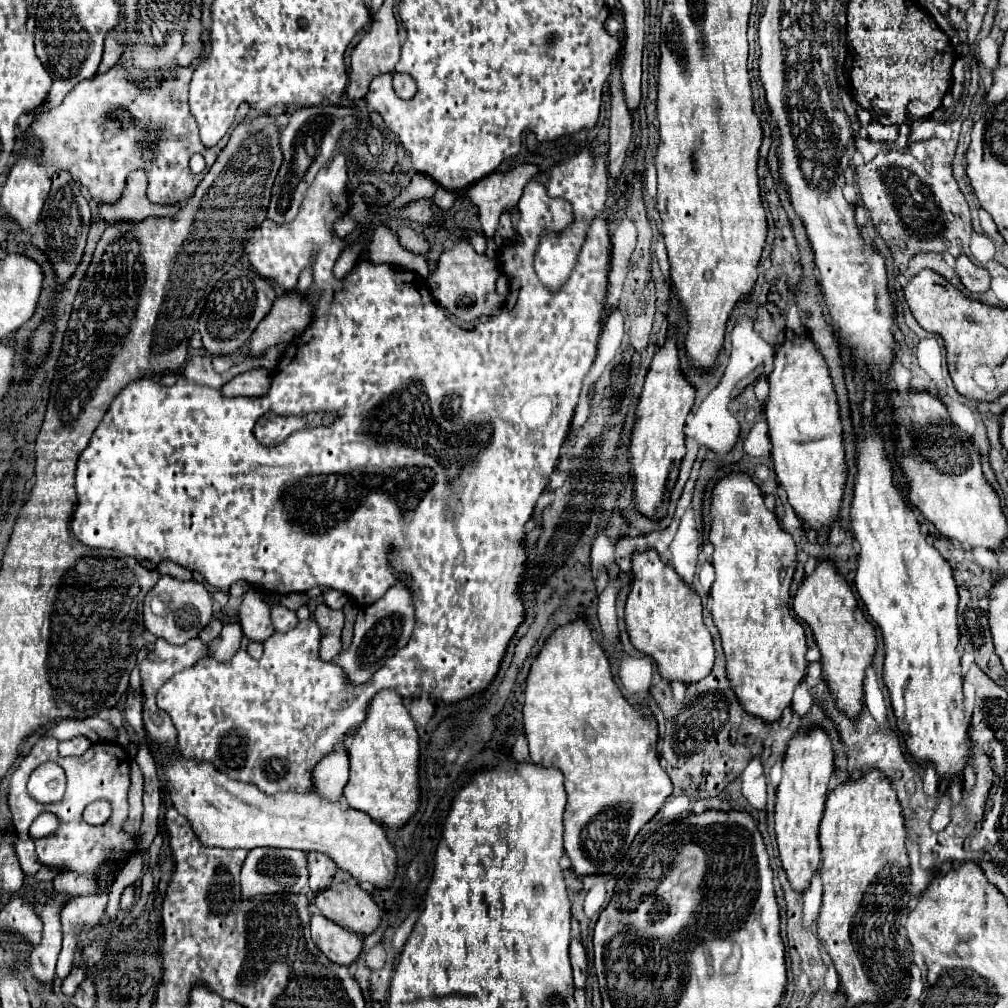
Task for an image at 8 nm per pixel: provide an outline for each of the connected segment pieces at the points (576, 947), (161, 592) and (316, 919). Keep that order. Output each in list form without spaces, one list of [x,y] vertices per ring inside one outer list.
[[[576,936],[570,942],[570,962],[572,962],[572,972],[574,972],[574,984],[578,988],[586,986],[586,948],[582,944],[582,938]]]
[[[162,576],[156,586],[146,594],[144,600],[144,626],[154,636],[164,638],[170,644],[186,644],[196,638],[212,618],[212,596],[202,582],[196,580],[174,580]]]
[[[312,914],[310,926],[312,940],[326,954],[326,958],[344,966],[358,958],[362,950],[362,938],[356,932],[350,932],[348,928],[330,922],[322,914]]]

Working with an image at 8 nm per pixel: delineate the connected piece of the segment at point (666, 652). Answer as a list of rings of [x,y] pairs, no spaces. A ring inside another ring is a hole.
[[[646,550],[632,556],[632,588],[626,600],[626,626],[632,646],[652,656],[664,680],[696,682],[710,674],[714,666],[712,634],[704,624],[702,600],[676,570],[658,558],[658,552]]]

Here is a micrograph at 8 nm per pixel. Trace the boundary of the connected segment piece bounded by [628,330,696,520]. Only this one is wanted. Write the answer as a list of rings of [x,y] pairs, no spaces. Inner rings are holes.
[[[670,330],[664,342],[656,348],[652,364],[646,374],[642,398],[636,408],[636,424],[630,442],[630,462],[632,462],[632,478],[634,478],[634,496],[636,508],[648,518],[662,518],[668,510],[670,488],[678,478],[678,466],[684,458],[684,422],[690,414],[690,408],[696,398],[694,384],[680,370],[678,356],[678,334]]]

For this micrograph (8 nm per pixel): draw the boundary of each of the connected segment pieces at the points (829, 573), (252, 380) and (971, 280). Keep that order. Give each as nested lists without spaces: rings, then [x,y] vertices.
[[[820,560],[814,572],[804,576],[804,580],[800,582],[792,606],[794,612],[812,628],[824,662],[822,676],[830,684],[838,706],[848,716],[856,716],[864,702],[862,680],[866,666],[872,662],[876,650],[876,636],[874,626],[866,620],[862,608],[858,606],[858,598],[852,592],[848,580],[838,572],[834,562]]]
[[[266,368],[248,370],[228,380],[220,388],[220,392],[224,396],[264,396],[266,390],[270,388],[270,380],[272,380],[272,374]]]
[[[968,256],[956,258],[956,272],[970,292],[988,292],[992,276],[984,266],[976,266]]]

